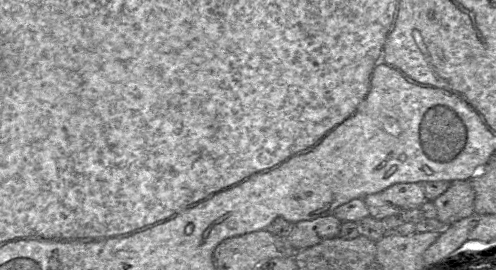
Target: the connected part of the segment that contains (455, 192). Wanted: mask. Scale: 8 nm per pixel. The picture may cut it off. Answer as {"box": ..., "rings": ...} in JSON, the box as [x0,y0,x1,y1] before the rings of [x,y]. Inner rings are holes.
{"box":[433,180,474,226],"rings":[[[455,180],[433,201],[437,219],[448,226],[474,213],[474,190],[471,180]]]}

